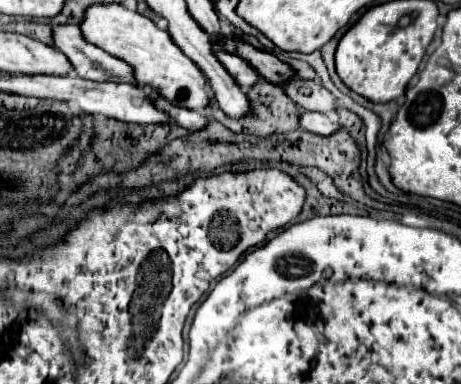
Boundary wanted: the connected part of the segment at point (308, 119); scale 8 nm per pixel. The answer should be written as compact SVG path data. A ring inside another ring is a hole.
M302 110L300 126L314 134L332 134L338 130L338 124L332 122L328 116L322 116L320 112L306 112L306 110Z

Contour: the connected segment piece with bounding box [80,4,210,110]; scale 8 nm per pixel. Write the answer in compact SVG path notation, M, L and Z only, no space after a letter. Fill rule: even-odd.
M94 4L86 10L80 30L88 42L128 62L134 68L134 76L140 86L158 90L174 106L184 106L190 110L204 110L208 106L210 96L206 92L206 78L200 68L188 56L184 56L174 40L170 40L166 30L160 30L140 12L128 10L122 4Z

